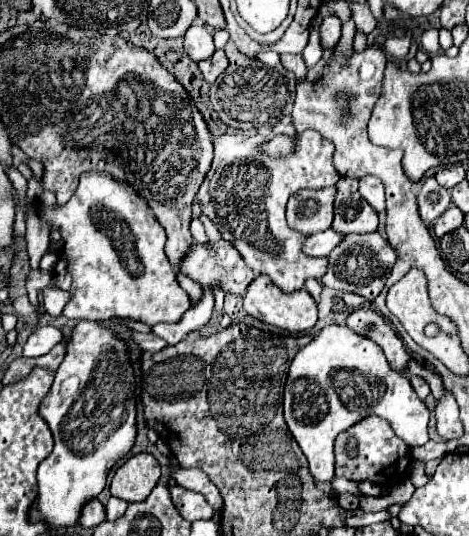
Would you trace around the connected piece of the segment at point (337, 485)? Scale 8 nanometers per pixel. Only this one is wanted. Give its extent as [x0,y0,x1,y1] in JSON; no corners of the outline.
[333,477,359,495]

